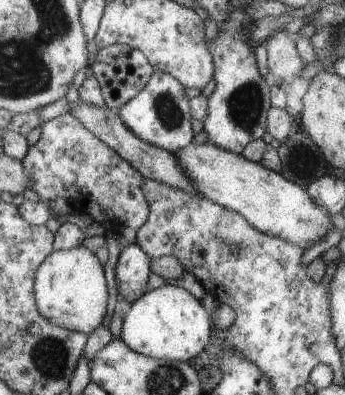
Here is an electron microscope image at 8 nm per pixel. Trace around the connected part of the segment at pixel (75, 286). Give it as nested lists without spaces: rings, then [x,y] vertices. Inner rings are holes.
[[[85,246],[53,251],[36,270],[33,292],[39,312],[54,325],[73,332],[91,334],[108,313],[104,268]]]

